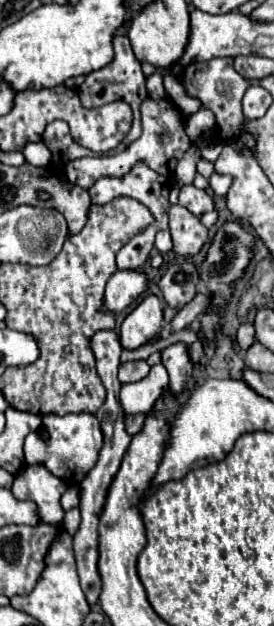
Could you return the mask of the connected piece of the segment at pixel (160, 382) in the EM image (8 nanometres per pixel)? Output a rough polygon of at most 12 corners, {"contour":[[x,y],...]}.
{"contour":[[166,367],[122,385],[122,409],[148,413],[168,387]]}

